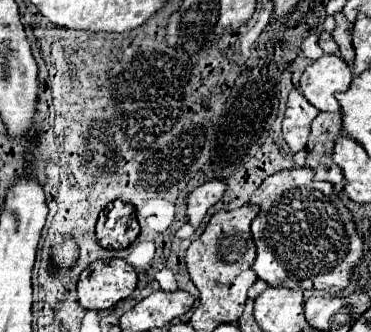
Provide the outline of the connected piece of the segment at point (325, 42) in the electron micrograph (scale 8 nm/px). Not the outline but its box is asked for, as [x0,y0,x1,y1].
[318,31,338,53]

